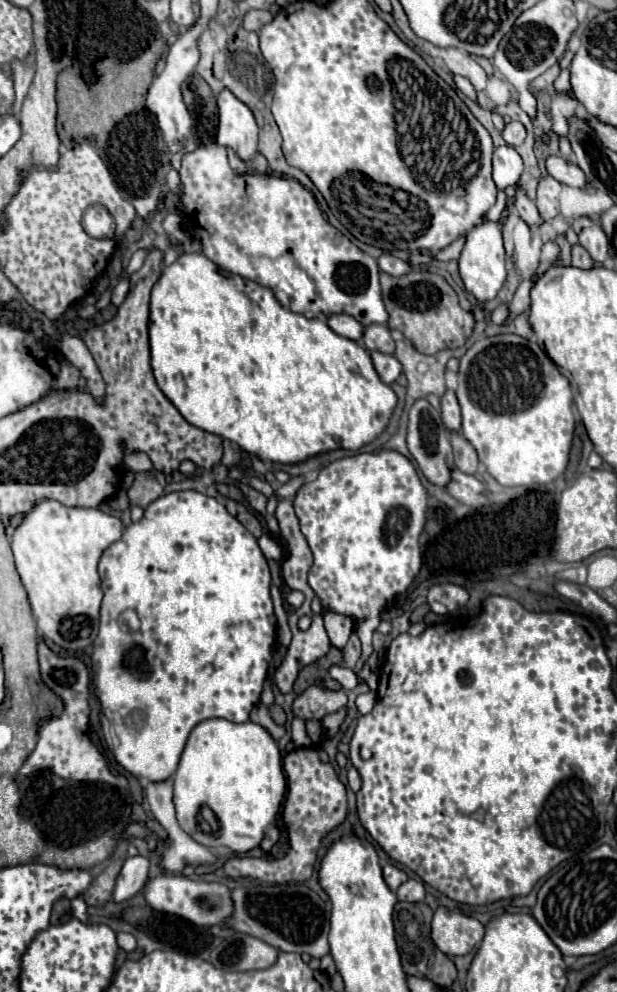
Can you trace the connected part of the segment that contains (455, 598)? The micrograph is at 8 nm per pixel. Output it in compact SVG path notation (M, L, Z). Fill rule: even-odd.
M435 584L428 590L428 605L436 614L450 614L468 602L468 592L457 584Z

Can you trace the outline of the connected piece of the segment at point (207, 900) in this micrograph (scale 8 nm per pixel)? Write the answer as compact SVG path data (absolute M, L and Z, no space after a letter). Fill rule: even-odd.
M162 874L162 876L148 880L148 884L144 886L144 898L154 910L166 912L166 914L176 914L180 918L190 920L196 926L224 924L228 920L228 916L232 916L230 890L218 882L196 882L186 876Z

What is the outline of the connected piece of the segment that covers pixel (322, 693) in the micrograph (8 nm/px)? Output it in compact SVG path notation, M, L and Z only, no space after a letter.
M310 686L294 700L292 710L302 720L306 720L306 716L322 718L334 710L334 694L320 686Z

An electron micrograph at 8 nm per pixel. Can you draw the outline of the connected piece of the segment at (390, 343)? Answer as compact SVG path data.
M370 324L364 328L362 344L368 350L380 350L384 354L394 354L394 340L390 338L390 330L380 324Z

